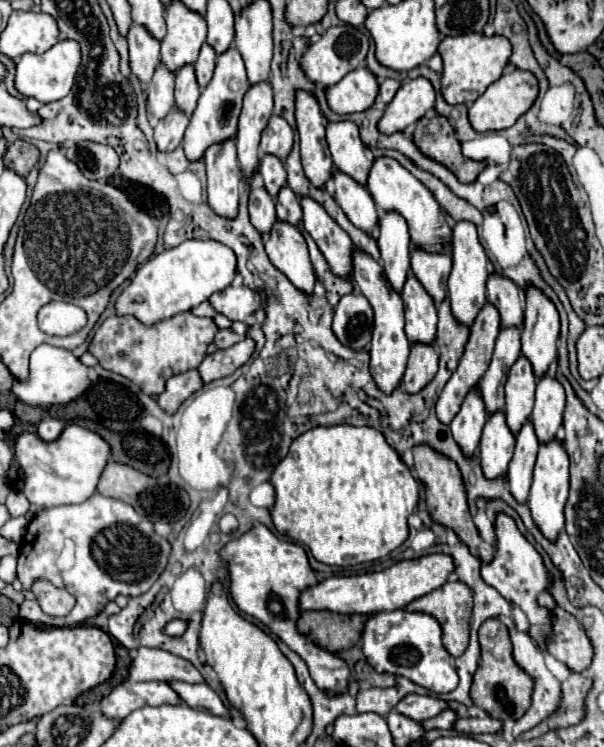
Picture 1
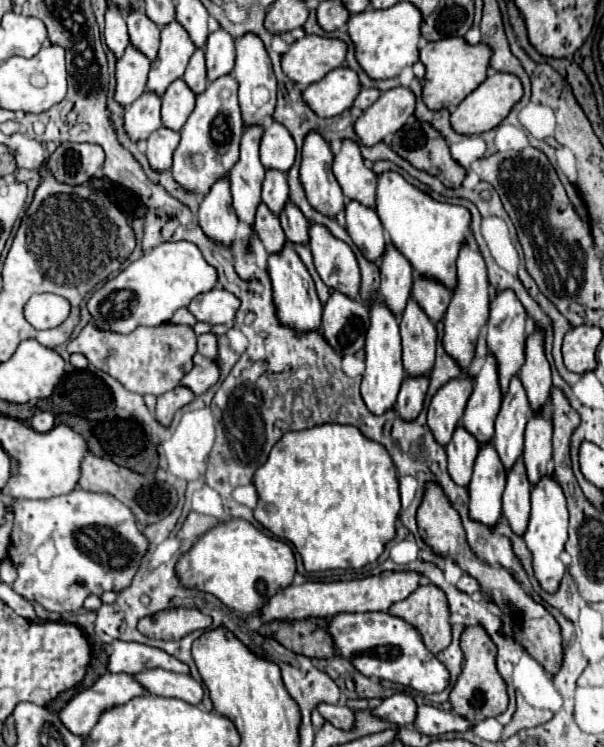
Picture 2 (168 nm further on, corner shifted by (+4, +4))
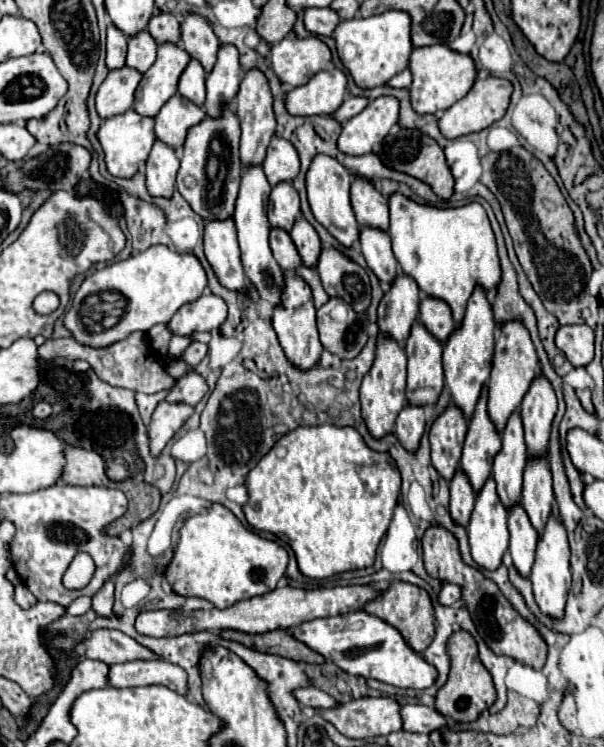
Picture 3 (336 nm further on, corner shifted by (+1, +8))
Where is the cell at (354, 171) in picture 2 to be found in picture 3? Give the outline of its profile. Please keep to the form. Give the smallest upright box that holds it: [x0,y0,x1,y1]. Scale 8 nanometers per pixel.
[351,178,389,232]

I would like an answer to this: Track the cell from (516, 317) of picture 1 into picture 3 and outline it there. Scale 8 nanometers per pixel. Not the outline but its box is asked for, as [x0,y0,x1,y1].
[487,322,539,432]

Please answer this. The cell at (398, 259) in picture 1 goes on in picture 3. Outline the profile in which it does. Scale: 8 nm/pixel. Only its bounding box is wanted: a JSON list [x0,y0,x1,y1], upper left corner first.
[379,274,419,344]

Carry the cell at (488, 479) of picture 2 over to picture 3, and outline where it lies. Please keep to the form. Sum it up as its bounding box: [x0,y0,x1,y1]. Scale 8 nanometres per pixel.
[467,480,509,570]

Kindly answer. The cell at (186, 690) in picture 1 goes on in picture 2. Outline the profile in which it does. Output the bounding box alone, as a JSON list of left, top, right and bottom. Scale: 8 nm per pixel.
[136,668,204,704]

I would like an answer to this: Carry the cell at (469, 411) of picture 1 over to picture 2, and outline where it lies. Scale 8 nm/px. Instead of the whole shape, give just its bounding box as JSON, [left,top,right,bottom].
[446,424,478,486]

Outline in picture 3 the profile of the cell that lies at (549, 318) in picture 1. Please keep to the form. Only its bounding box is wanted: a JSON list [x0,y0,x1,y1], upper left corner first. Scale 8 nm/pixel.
[519,376,557,458]

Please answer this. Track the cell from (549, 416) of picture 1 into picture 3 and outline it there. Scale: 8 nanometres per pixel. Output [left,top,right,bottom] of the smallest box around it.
[521,460,553,536]

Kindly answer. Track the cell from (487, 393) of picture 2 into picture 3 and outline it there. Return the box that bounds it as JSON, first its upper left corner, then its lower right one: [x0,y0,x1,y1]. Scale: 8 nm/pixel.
[461,388,501,494]

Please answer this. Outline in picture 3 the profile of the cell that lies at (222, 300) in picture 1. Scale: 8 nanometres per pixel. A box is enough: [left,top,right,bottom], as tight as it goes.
[167,292,225,336]

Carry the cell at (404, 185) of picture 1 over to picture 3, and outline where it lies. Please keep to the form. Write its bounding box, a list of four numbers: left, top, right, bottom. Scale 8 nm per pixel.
[389,194,501,328]

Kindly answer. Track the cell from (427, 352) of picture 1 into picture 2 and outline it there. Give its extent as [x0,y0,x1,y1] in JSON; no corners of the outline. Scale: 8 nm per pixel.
[396,376,428,420]

